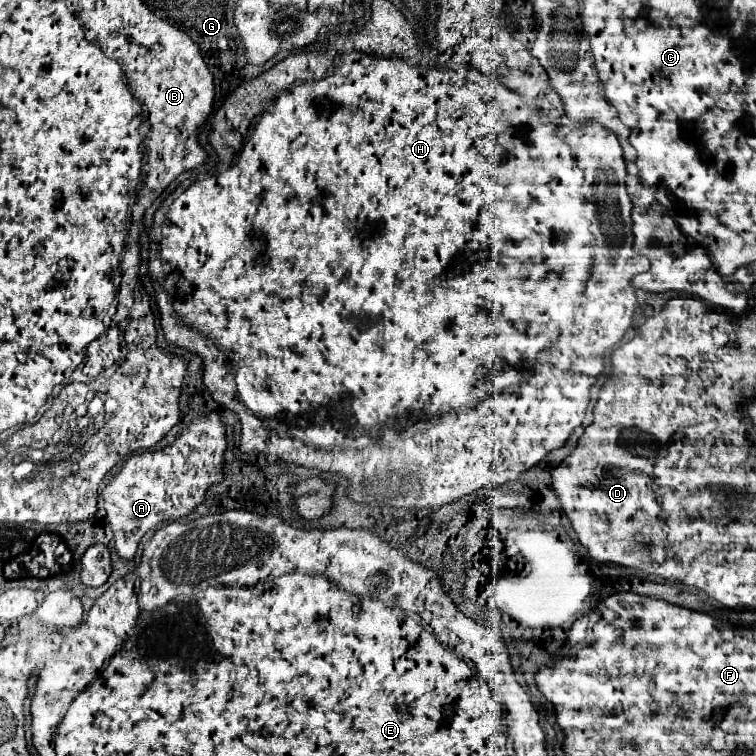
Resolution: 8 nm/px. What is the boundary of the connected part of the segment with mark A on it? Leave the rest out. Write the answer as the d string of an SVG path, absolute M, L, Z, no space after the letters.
M211 413L211 419L195 419L173 445L161 451L147 451L129 457L101 493L107 521L113 529L115 551L125 561L135 557L139 541L147 531L157 529L162 521L185 517L203 503L207 487L221 481L225 447L225 427L219 421L219 415Z

